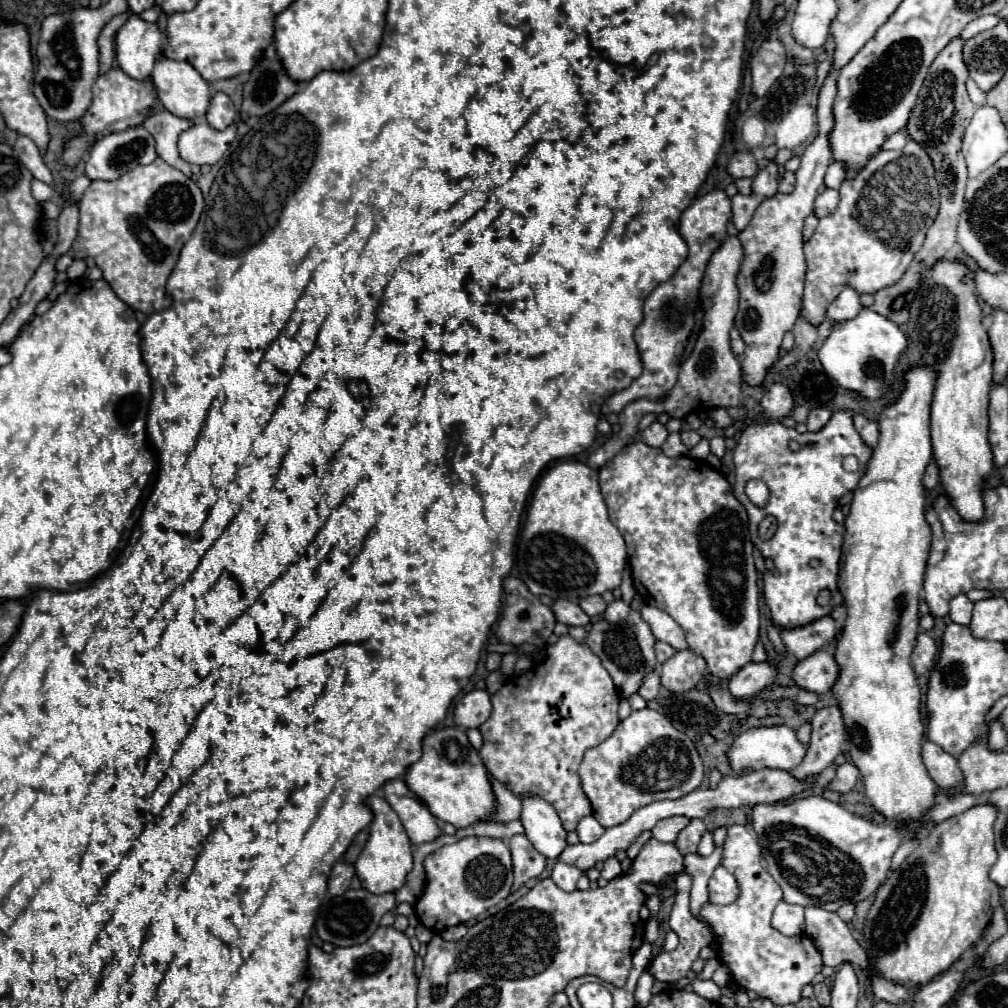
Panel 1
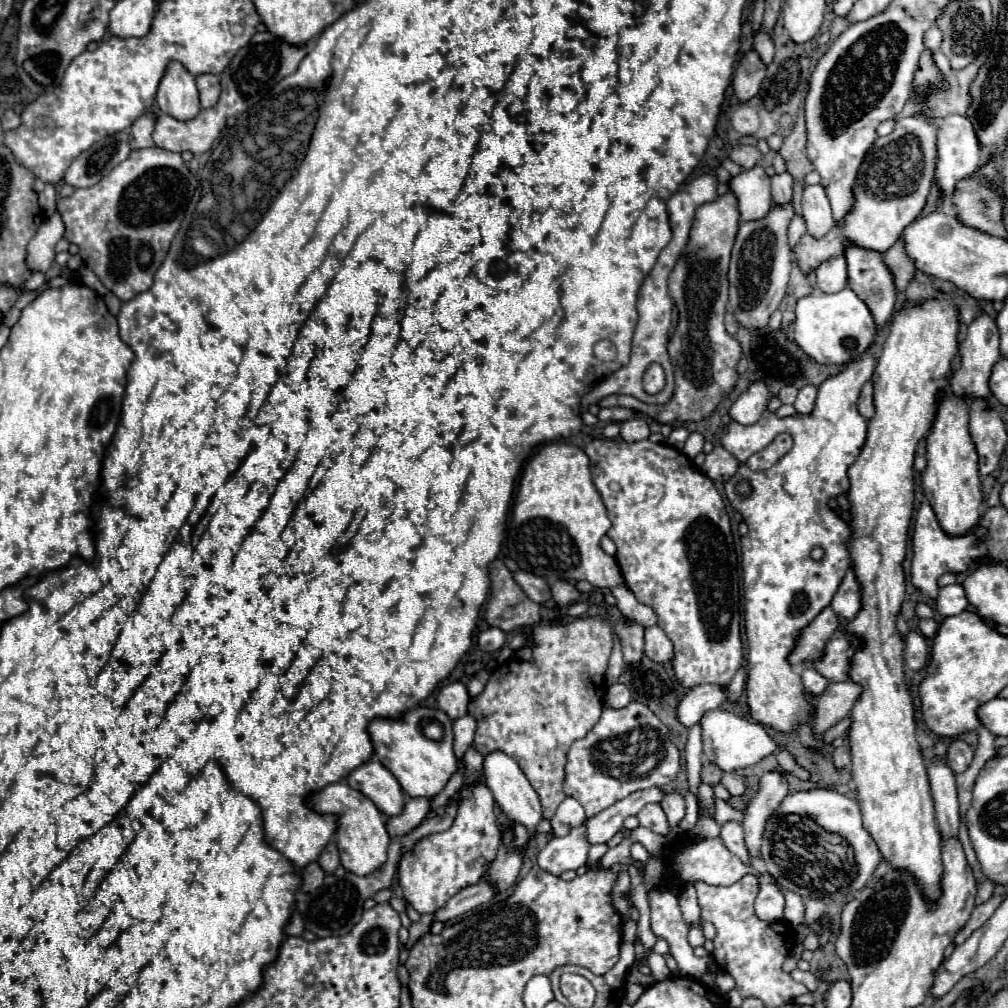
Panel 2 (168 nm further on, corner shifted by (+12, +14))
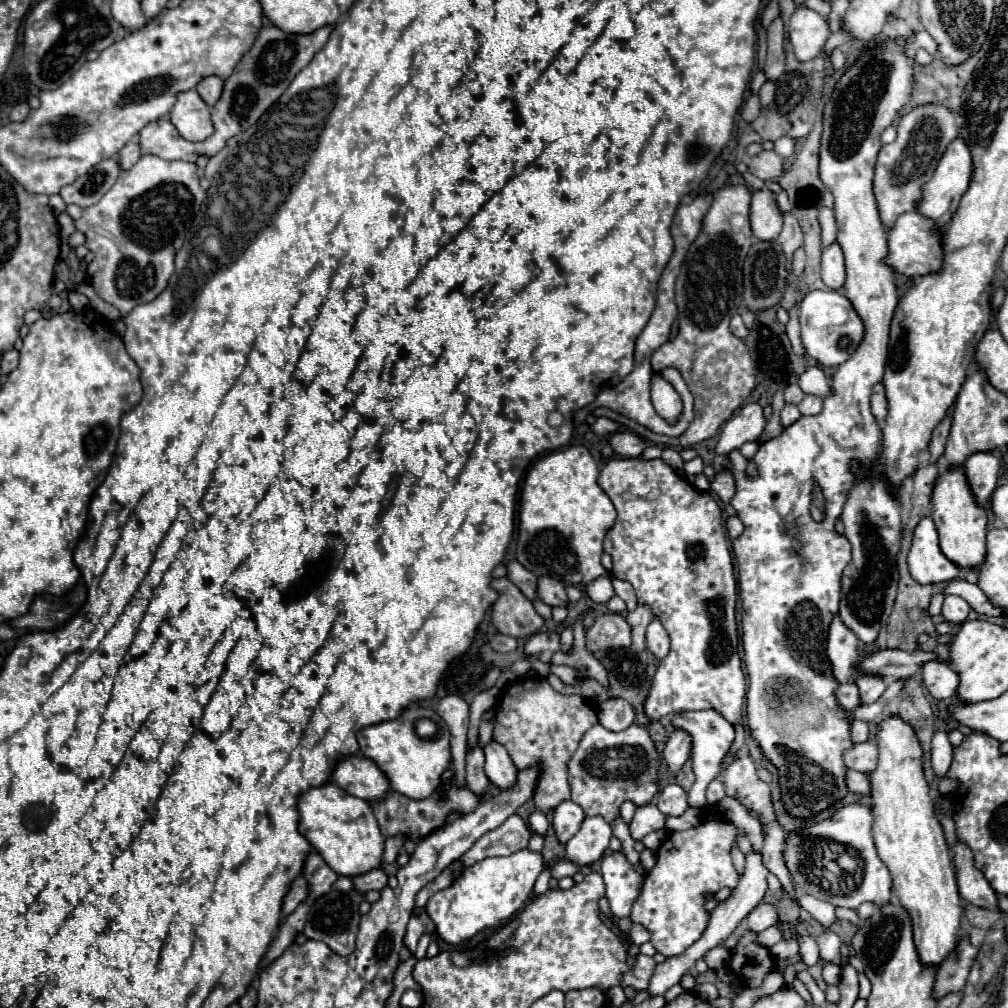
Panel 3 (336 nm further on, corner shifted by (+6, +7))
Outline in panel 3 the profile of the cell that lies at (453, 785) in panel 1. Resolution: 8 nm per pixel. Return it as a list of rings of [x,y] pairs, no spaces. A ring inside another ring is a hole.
[[[410,705],[398,719],[384,721],[378,725],[364,727],[356,733],[360,743],[360,753],[372,759],[388,777],[390,787],[410,799],[428,799],[434,795],[442,783],[442,773],[452,765],[450,755],[450,731],[446,723],[432,711],[418,705]],[[418,719],[432,719],[438,725],[438,733],[430,739],[422,739],[416,733]]]

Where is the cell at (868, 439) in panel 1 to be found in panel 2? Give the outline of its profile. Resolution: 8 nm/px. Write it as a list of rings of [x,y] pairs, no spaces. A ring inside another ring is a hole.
[[[872,382],[864,384],[864,388],[860,392],[860,400],[858,400],[858,410],[866,420],[870,420],[874,416],[876,410],[874,410],[874,402],[872,402]]]

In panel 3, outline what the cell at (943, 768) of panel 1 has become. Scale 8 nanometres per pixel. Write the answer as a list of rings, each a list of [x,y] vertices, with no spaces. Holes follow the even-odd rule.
[[[958,839],[952,847],[952,857],[954,857],[954,867],[956,867],[960,897],[972,905],[996,909],[996,893],[990,887],[990,883],[984,879],[982,871],[974,867],[970,847],[964,847],[964,843],[960,843]]]

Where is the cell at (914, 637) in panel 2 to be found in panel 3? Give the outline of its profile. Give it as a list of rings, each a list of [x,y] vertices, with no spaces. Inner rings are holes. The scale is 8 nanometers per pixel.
[[[932,659],[932,663],[924,663],[924,667],[920,667],[920,675],[932,697],[948,699],[956,695],[958,675],[948,663]]]

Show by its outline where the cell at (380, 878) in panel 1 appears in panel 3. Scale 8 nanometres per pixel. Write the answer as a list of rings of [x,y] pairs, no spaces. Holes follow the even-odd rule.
[[[326,783],[322,787],[314,787],[302,793],[298,799],[298,811],[298,831],[312,843],[312,847],[338,875],[356,877],[382,865],[384,835],[378,827],[372,807],[364,799],[348,795],[346,791],[336,787],[336,783]]]

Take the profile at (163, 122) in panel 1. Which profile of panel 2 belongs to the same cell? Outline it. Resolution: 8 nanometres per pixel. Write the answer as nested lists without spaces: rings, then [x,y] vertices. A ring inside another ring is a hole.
[[[152,114],[140,116],[132,124],[132,128],[130,128],[130,146],[134,150],[154,146],[154,142],[152,142],[152,130],[154,130],[154,116]]]

